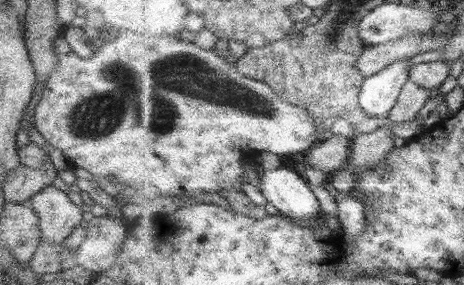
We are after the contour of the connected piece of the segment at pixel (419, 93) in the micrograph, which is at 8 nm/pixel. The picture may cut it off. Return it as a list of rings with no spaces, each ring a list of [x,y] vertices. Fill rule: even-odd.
[[[410,78],[402,88],[397,104],[390,112],[390,120],[398,124],[415,121],[421,108],[427,104],[427,100],[429,100],[429,89],[419,86]]]

